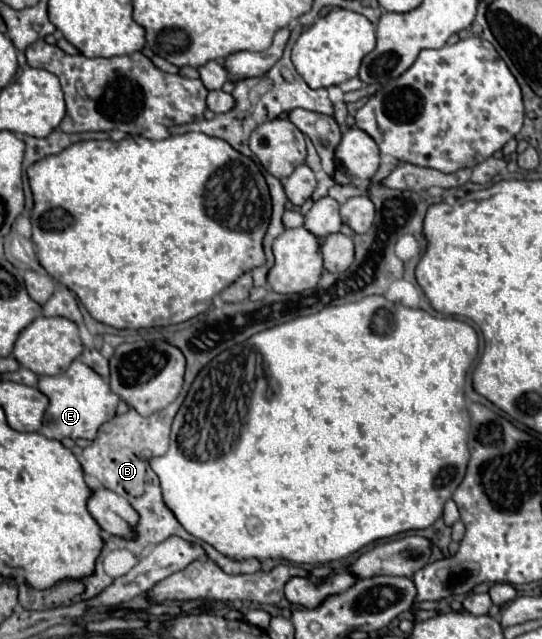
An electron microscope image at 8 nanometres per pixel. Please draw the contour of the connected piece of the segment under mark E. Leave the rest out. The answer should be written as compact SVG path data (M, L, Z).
M78 359L62 375L40 377L38 389L50 399L40 429L40 433L48 439L96 439L98 427L116 415L116 407L120 403L120 397L112 393L106 379L102 379L96 371L90 371L90 367Z

